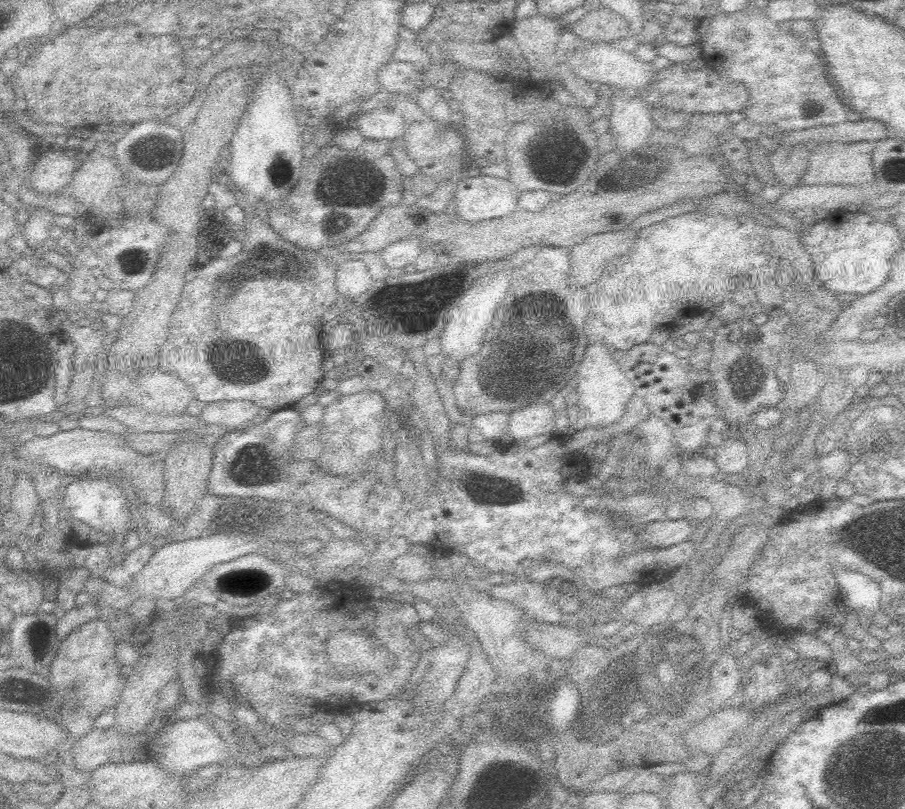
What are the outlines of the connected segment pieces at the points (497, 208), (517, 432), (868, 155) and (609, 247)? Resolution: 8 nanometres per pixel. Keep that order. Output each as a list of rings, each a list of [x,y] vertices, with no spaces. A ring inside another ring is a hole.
[[[474,176],[458,182],[456,202],[458,212],[464,220],[488,220],[502,218],[516,210],[520,190],[508,178],[492,178],[492,176]]]
[[[550,402],[529,404],[520,410],[514,410],[510,414],[510,436],[514,440],[520,440],[520,438],[532,438],[538,434],[550,434],[556,430],[554,418],[556,414]]]
[[[822,142],[816,150],[812,151],[808,170],[802,178],[802,186],[812,184],[862,184],[874,182],[874,168],[872,168],[872,152],[876,142]]]
[[[618,230],[586,238],[582,244],[574,246],[570,252],[568,284],[578,288],[592,284],[616,256],[630,250],[634,236],[636,230]]]

